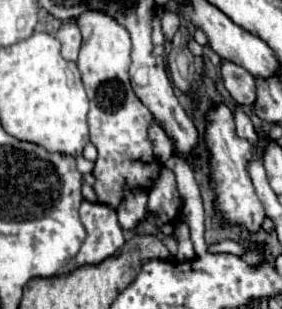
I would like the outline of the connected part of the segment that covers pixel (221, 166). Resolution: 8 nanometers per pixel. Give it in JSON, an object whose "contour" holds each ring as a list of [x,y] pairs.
{"contour":[[[214,104],[206,112],[206,120],[208,124],[204,132],[204,144],[210,152],[208,164],[210,164],[210,182],[216,192],[216,212],[220,212],[228,224],[238,224],[246,228],[250,234],[254,234],[260,230],[266,214],[248,176],[248,164],[252,160],[252,144],[236,134],[234,114],[226,104]]]}

